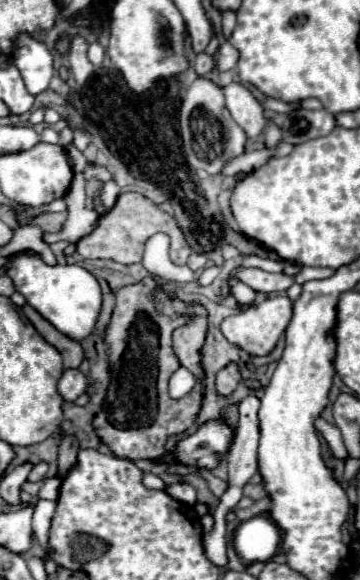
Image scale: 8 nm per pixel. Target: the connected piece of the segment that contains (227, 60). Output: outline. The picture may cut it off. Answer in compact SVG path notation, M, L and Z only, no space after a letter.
M225 40L225 42L219 46L217 54L215 54L217 68L219 68L219 70L231 70L231 68L237 64L237 60L239 60L239 52Z

